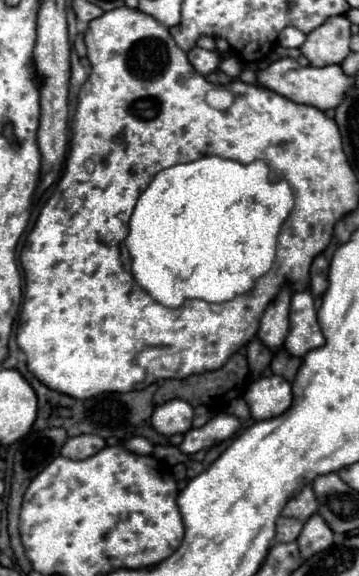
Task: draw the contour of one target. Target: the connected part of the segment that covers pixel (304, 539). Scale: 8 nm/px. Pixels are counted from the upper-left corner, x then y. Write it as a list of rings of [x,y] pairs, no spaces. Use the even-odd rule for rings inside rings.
[[[318,512],[314,516],[310,516],[310,520],[306,520],[302,534],[298,536],[300,552],[304,558],[310,558],[312,554],[330,548],[332,542],[334,542],[334,534]]]

